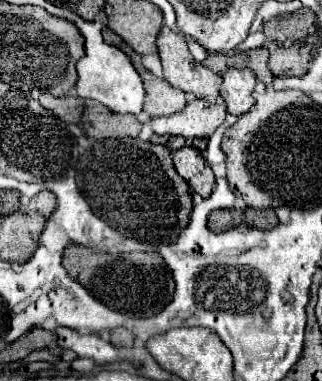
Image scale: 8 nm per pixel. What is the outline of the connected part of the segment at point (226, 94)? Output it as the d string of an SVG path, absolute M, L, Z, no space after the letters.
M229 68L223 76L223 86L221 86L221 96L227 104L227 112L241 116L247 112L255 100L253 100L253 88L255 88L255 74L249 68Z

